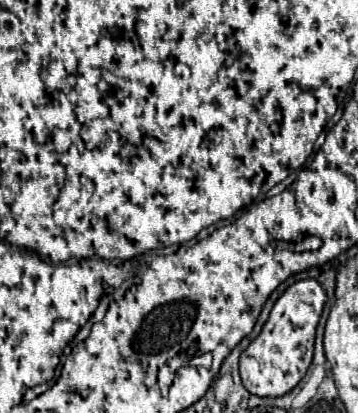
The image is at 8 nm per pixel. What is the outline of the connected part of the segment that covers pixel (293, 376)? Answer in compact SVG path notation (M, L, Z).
M314 279L296 281L282 293L282 297L274 303L260 335L240 357L242 383L250 393L258 397L282 397L302 381L312 363L314 335L324 303L326 293Z

